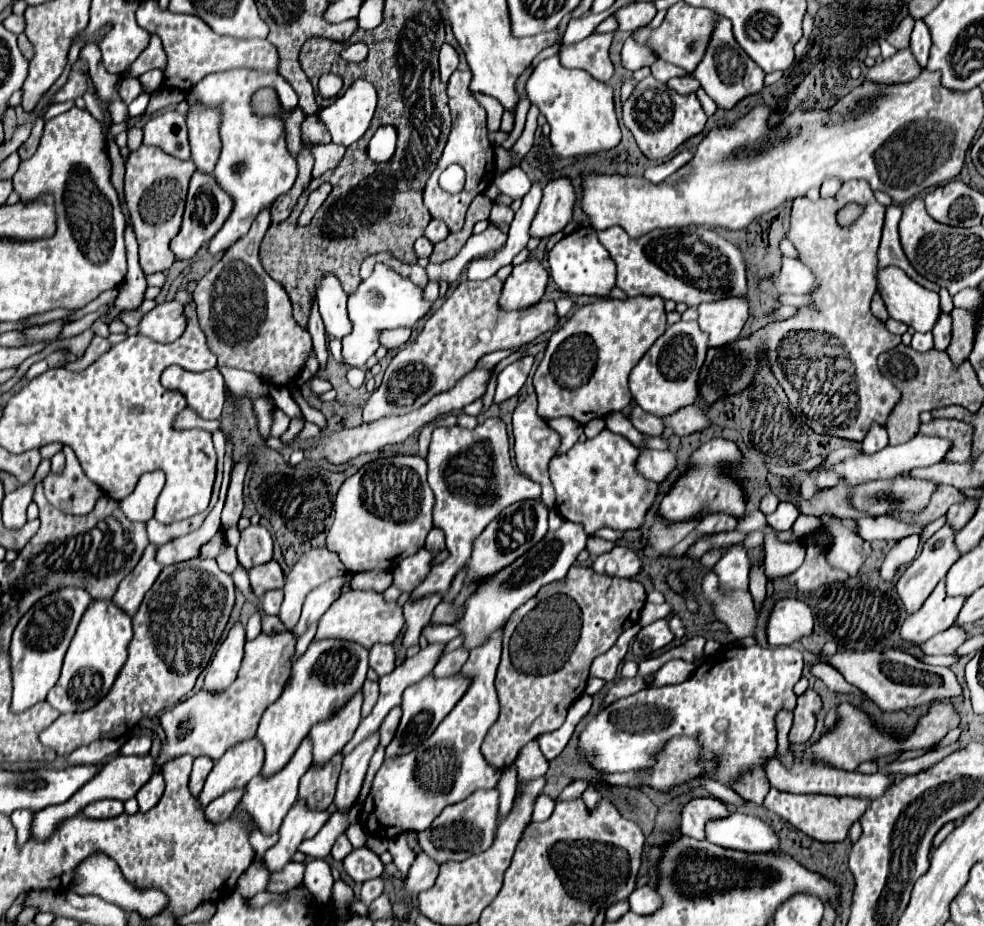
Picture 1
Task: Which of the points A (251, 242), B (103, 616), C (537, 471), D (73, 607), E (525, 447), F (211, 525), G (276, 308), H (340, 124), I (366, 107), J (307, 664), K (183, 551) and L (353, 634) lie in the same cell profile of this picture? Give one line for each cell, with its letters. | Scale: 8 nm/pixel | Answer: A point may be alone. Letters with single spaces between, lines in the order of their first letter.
A G
B
C E
D
F K
H I
J
L

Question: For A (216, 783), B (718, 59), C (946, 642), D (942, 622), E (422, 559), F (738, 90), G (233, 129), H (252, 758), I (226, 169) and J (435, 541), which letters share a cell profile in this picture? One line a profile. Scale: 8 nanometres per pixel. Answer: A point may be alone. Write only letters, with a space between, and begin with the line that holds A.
A H
B F
C
D
E
G I
J

